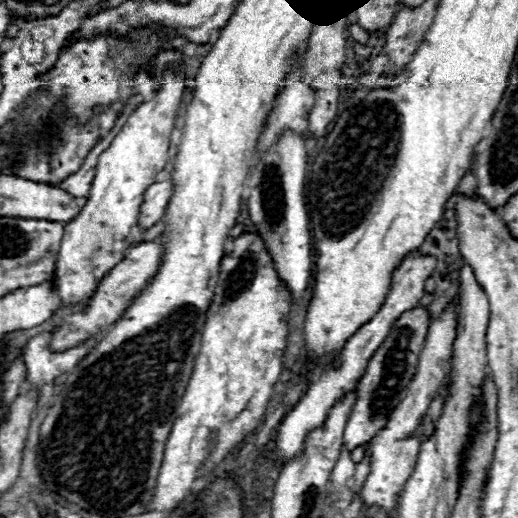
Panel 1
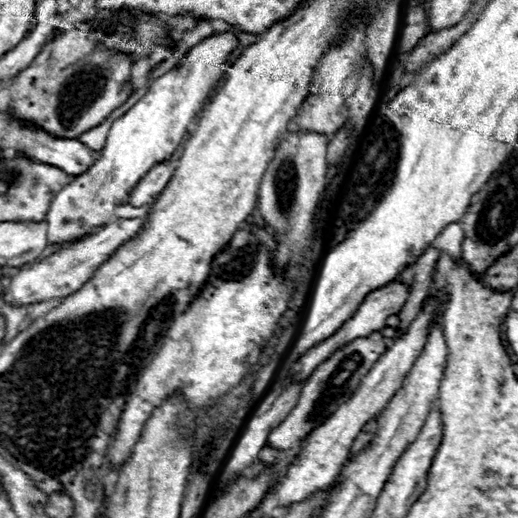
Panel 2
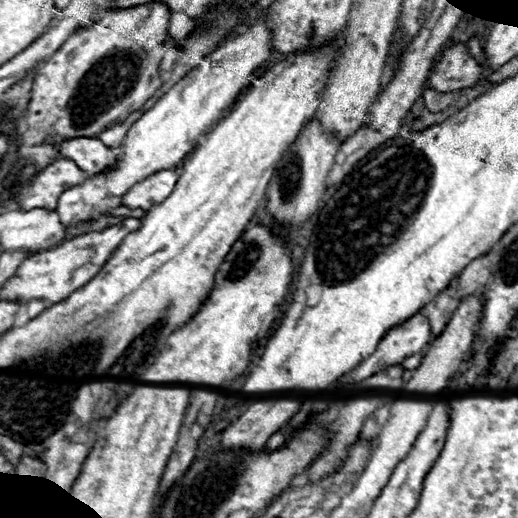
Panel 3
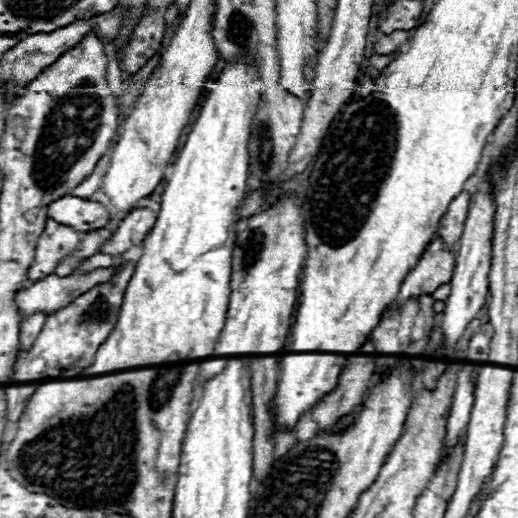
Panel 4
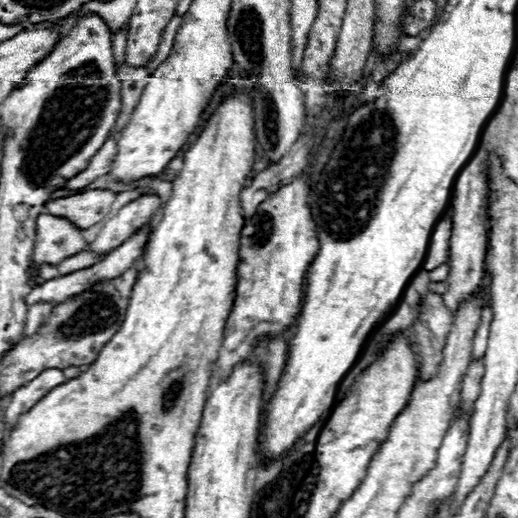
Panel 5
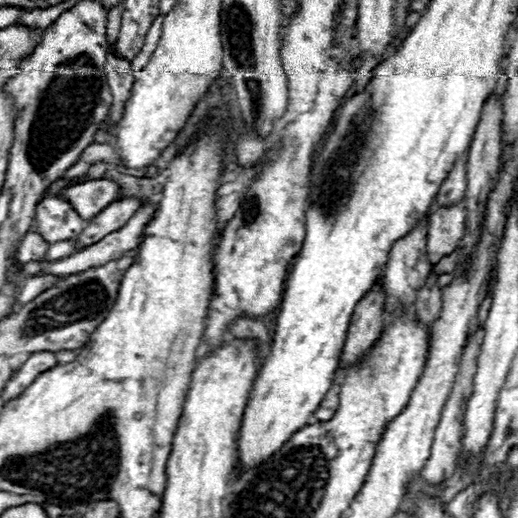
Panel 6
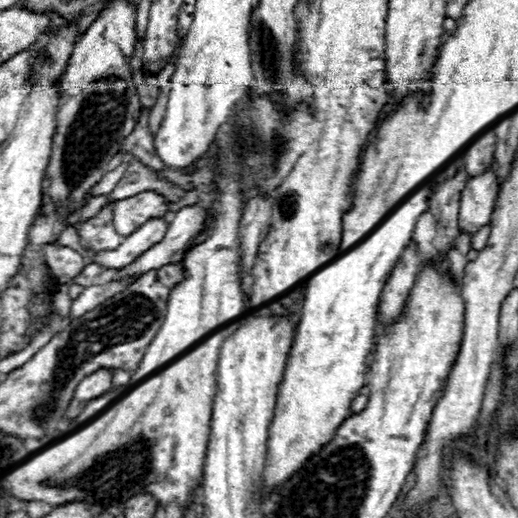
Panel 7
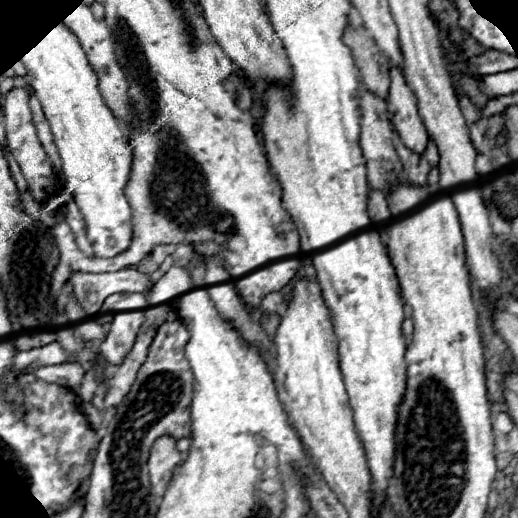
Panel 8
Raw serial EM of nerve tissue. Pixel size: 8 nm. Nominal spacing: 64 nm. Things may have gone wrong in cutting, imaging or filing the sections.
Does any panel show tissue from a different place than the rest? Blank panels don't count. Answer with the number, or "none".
none

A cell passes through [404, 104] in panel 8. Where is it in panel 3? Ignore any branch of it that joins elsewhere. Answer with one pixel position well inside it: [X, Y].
[412, 337]

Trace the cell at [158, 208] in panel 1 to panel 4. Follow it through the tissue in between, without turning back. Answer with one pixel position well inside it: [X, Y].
[132, 231]

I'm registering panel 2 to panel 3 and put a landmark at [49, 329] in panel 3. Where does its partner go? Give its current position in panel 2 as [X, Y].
[45, 335]

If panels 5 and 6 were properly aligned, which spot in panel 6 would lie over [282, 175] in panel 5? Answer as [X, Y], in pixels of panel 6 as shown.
[270, 164]

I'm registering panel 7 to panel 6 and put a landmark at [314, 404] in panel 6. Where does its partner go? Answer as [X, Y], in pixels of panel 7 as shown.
[347, 399]

